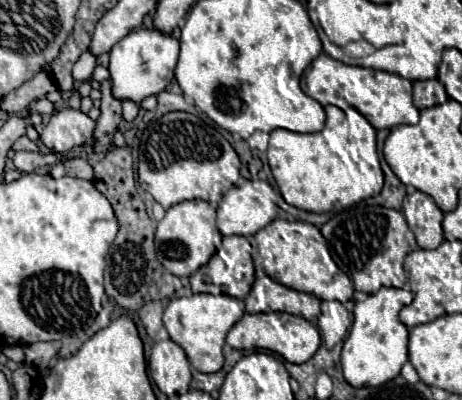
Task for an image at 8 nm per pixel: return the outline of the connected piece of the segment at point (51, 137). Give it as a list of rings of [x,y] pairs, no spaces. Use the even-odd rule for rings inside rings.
[[[64,108],[52,114],[50,122],[40,134],[40,140],[52,152],[66,152],[78,144],[88,142],[94,128],[96,122],[88,114],[74,108]]]

